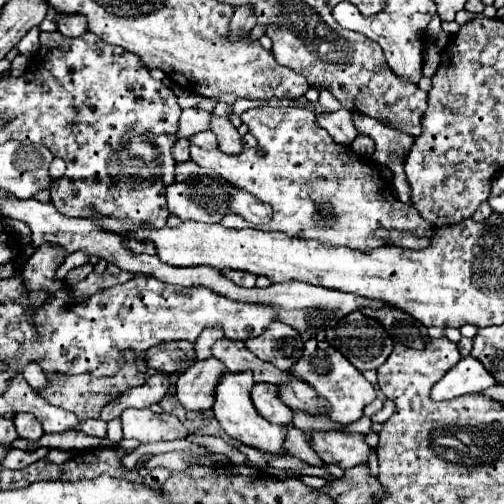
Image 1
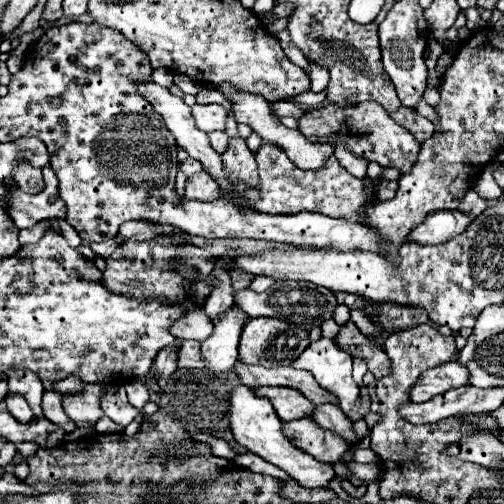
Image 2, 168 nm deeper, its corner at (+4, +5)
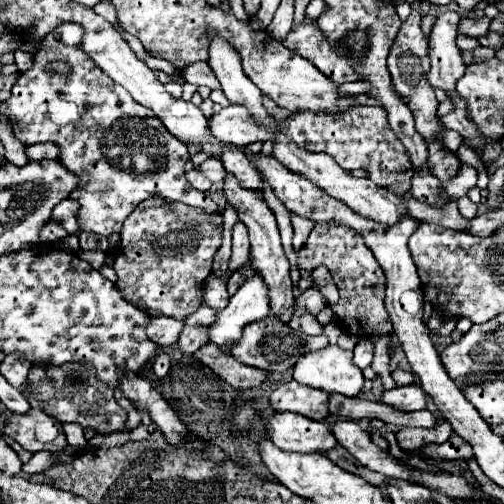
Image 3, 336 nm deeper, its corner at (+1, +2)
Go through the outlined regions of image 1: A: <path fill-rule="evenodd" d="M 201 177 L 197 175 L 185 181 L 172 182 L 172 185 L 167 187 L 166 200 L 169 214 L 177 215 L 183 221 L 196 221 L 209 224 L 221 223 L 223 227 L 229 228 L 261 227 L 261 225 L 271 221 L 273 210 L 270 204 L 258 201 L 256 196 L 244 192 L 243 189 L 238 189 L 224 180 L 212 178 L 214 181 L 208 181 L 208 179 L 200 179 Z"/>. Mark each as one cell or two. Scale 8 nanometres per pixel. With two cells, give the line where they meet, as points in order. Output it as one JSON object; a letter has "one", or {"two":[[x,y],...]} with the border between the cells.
{"A":{"two":[[220,222],[229,211],[232,211],[239,214],[250,226]]}}

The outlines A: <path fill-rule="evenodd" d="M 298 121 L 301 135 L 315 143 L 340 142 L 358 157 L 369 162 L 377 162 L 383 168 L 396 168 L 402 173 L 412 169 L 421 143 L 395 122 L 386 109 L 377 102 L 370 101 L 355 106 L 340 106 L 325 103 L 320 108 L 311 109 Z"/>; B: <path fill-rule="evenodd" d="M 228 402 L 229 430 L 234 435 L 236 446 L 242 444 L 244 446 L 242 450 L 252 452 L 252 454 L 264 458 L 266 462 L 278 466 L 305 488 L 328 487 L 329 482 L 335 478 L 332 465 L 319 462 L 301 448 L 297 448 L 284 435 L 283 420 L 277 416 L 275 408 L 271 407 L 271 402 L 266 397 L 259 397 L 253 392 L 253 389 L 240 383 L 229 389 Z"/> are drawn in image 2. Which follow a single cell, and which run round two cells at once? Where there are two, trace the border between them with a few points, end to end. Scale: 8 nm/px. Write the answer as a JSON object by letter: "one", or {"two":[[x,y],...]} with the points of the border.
{"A":"one","B":"one"}

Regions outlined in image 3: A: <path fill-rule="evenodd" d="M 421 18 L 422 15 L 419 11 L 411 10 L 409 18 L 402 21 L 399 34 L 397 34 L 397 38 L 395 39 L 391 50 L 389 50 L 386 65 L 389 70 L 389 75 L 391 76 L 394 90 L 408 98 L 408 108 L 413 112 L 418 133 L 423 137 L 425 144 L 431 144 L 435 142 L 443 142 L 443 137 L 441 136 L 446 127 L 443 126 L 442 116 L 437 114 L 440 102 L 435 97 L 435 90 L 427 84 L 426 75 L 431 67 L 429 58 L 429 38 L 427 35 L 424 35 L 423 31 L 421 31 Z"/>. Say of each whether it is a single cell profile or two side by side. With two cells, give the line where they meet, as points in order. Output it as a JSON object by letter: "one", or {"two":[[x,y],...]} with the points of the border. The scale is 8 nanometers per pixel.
{"A":"one"}

